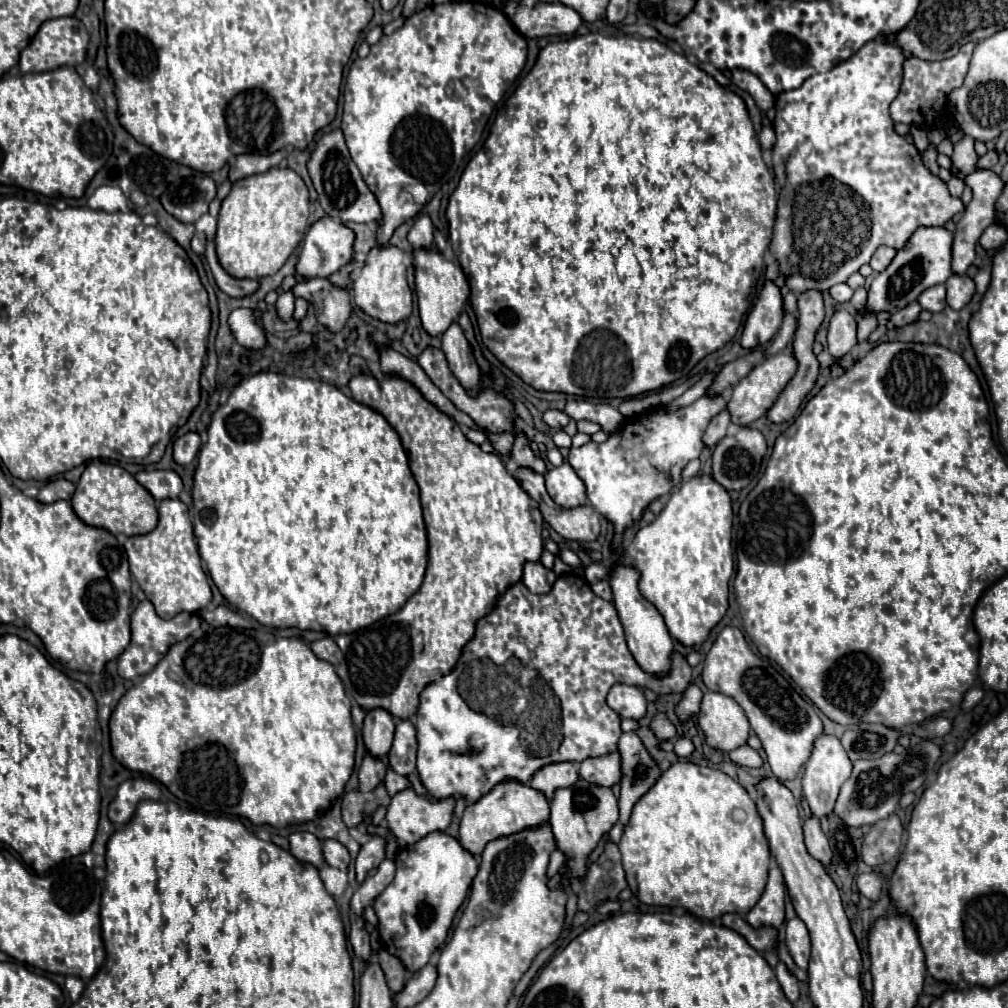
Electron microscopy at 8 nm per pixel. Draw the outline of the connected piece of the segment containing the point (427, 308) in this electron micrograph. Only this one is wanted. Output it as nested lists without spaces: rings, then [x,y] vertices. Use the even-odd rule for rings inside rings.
[[[414,250],[414,284],[416,284],[416,294],[418,294],[418,308],[420,308],[420,318],[422,318],[422,328],[430,336],[442,336],[452,322],[458,320],[458,316],[464,312],[464,306],[470,298],[470,286],[466,282],[466,276],[462,268],[454,262],[448,262],[444,254],[438,250],[426,252],[426,250]]]

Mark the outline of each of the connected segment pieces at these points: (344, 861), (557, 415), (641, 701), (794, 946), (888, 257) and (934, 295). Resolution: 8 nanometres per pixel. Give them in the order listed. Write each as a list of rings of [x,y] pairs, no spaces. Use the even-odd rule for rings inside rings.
[[[326,840],[326,842],[322,844],[322,854],[324,854],[324,860],[326,860],[328,866],[338,868],[338,870],[342,870],[342,872],[348,870],[348,866],[350,866],[350,854],[348,854],[346,846],[342,846],[340,842],[336,842],[336,840]]]
[[[546,410],[542,420],[544,420],[544,424],[548,424],[554,430],[562,430],[570,422],[570,418],[564,412],[560,412],[560,410]]]
[[[614,684],[606,698],[608,706],[622,718],[640,720],[646,714],[646,698],[642,690],[630,684]]]
[[[792,918],[786,922],[786,946],[788,946],[788,952],[794,958],[796,966],[802,970],[808,970],[810,936],[808,936],[806,924],[800,918]]]
[[[880,246],[880,248],[874,252],[872,260],[870,260],[872,270],[874,270],[874,272],[884,272],[884,270],[890,266],[890,262],[892,262],[894,256],[896,256],[896,250],[894,250],[894,248],[890,248],[890,246]]]
[[[938,284],[934,288],[928,288],[926,292],[922,292],[918,302],[928,312],[942,312],[946,308],[946,286]]]

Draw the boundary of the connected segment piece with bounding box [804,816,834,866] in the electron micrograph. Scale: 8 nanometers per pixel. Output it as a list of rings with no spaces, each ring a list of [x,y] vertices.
[[[808,818],[804,822],[804,836],[806,836],[806,848],[808,848],[808,854],[812,858],[816,858],[818,862],[822,862],[824,866],[828,866],[834,858],[834,852],[828,844],[828,838],[826,834],[820,830],[820,822],[818,818]]]

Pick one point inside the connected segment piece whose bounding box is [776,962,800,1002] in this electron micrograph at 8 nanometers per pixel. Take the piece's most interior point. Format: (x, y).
(789, 982)

